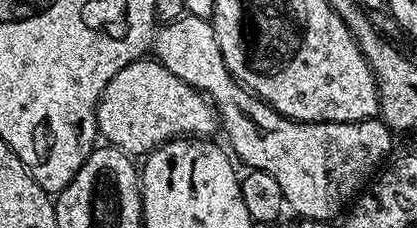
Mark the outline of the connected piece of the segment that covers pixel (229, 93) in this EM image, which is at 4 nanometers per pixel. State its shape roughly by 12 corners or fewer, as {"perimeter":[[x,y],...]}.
{"perimeter":[[208,20],[162,24],[161,62],[214,104],[226,146],[342,212],[393,132],[297,123],[225,69]]}

